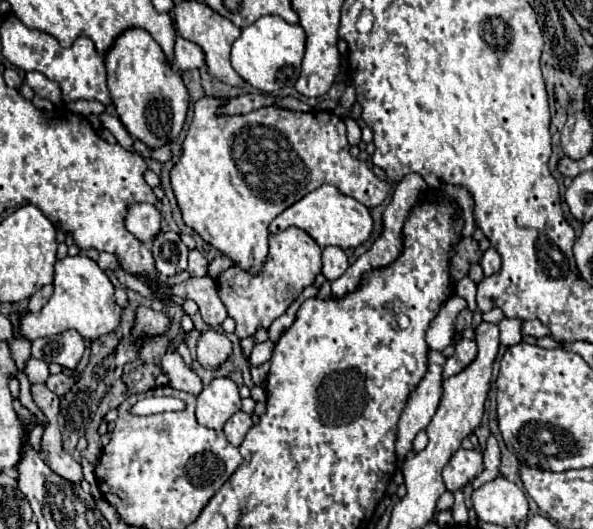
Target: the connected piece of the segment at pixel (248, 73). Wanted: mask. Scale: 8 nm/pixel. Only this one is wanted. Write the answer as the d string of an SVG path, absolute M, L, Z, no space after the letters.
M262 16L252 26L246 26L232 46L232 68L252 88L274 94L282 88L292 88L300 74L306 34L300 24L288 24L280 16Z

